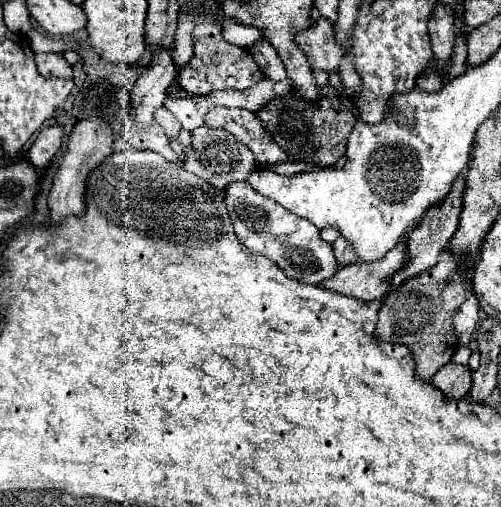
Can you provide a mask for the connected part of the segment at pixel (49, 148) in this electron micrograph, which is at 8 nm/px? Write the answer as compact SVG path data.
M51 126L41 130L41 134L37 136L35 144L29 148L29 152L25 154L25 158L37 168L45 168L49 164L49 160L57 154L59 146L61 146L61 138L63 138L63 128L61 126Z

